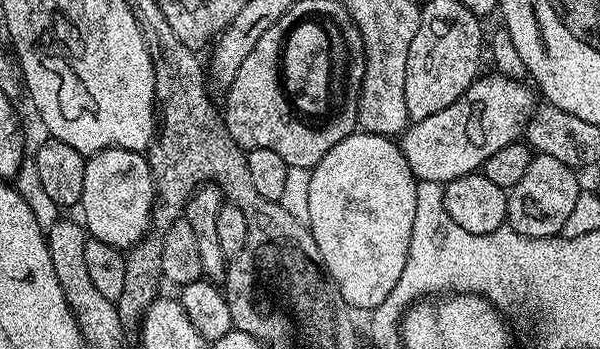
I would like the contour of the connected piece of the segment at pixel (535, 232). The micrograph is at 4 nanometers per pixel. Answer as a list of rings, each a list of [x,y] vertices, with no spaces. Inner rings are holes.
[[[533,154],[530,169],[526,169],[522,181],[518,181],[518,185],[514,185],[507,192],[507,226],[531,239],[550,239],[559,236],[582,193],[582,186],[580,187],[579,181],[576,180],[576,175],[577,172],[558,161],[558,157]]]

